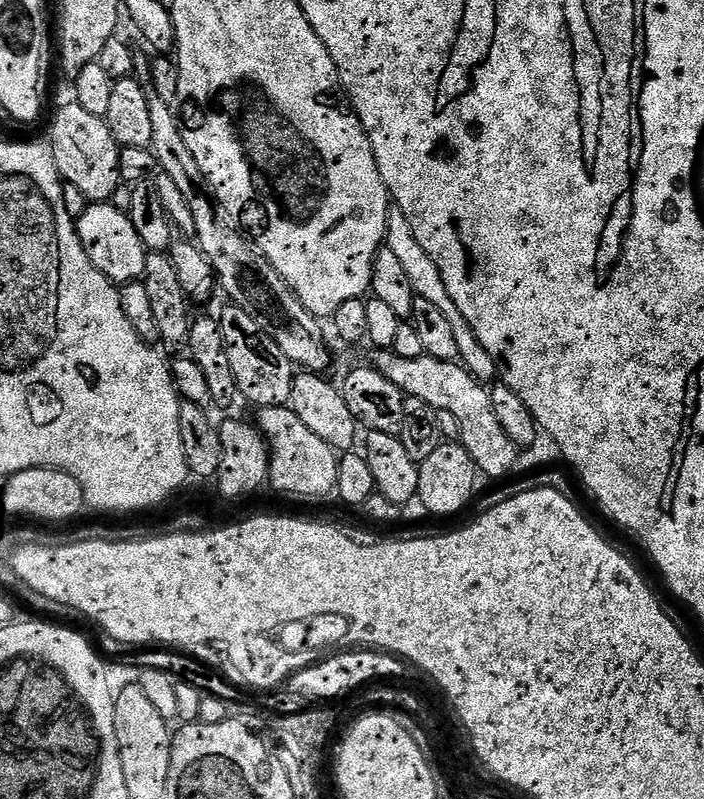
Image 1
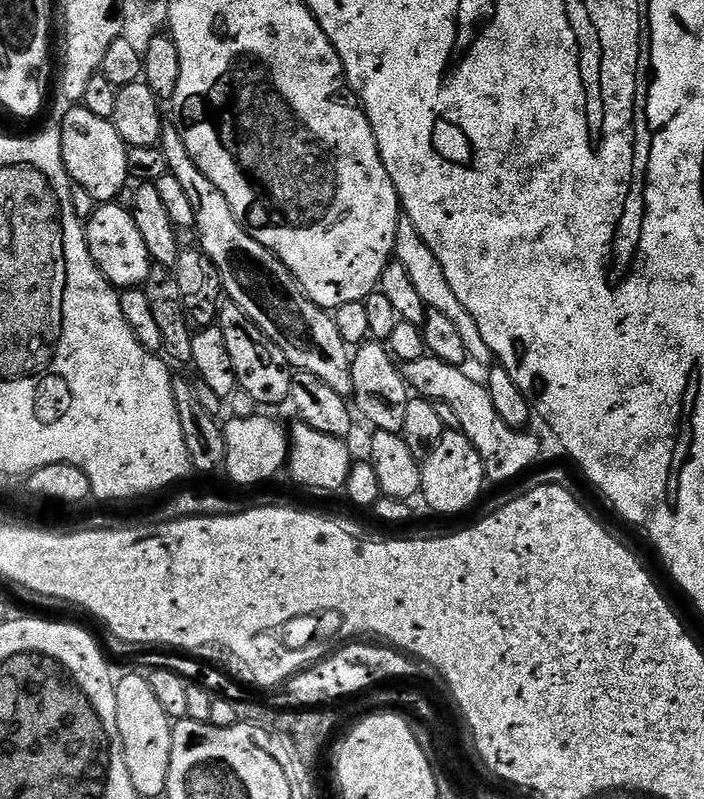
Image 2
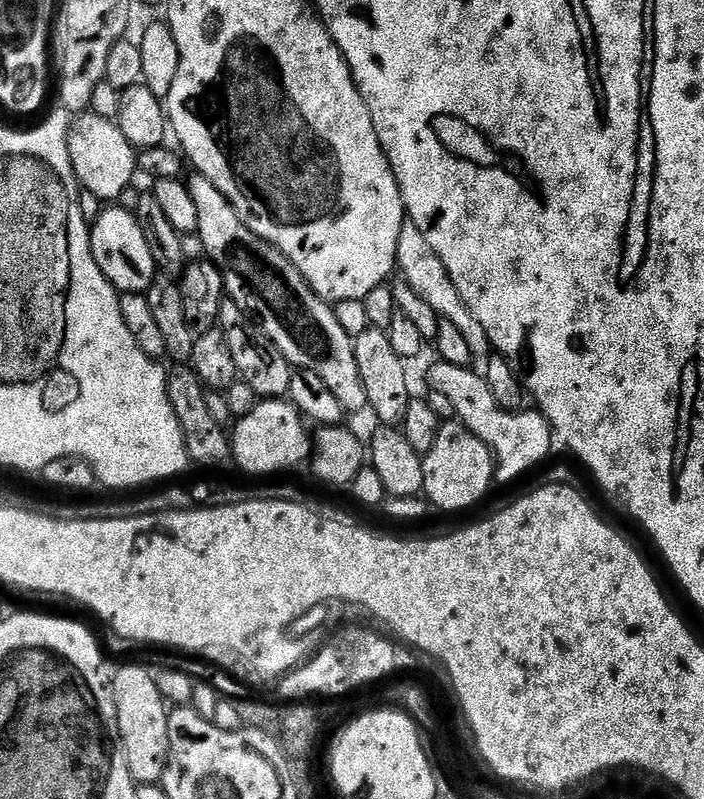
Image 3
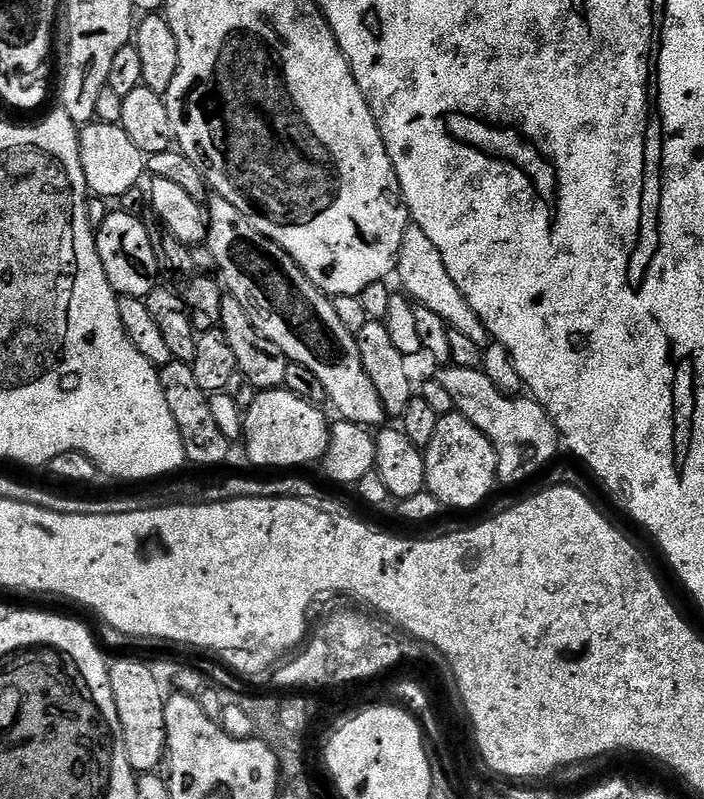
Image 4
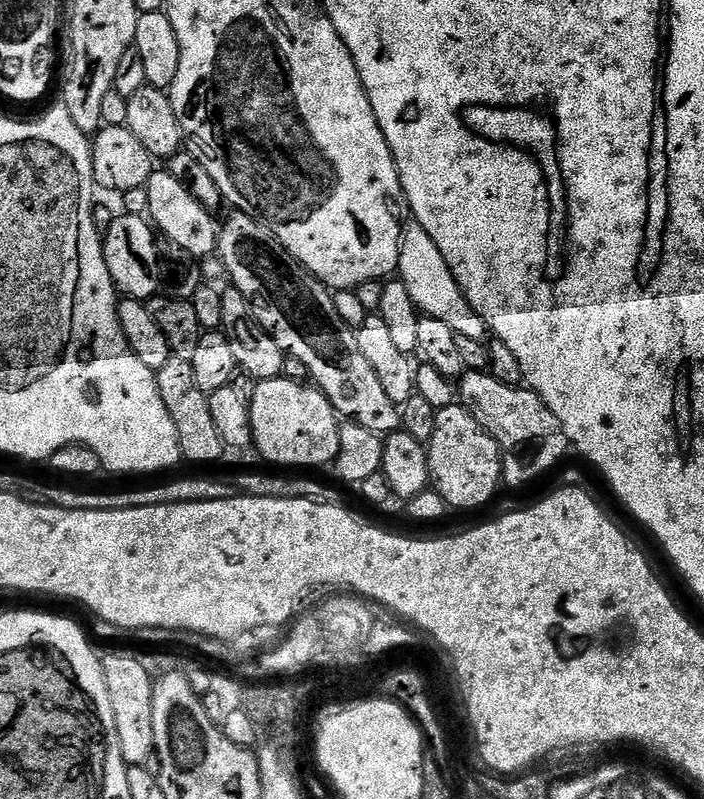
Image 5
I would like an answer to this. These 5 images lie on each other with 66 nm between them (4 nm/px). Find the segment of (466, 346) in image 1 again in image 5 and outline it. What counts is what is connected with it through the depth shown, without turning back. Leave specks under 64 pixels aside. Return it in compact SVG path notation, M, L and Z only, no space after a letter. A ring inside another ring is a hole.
M415 222L405 223L400 234L398 279L406 286L406 290L410 290L410 298L414 298L417 310L424 316L446 322L446 326L450 326L457 336L483 341L489 335L483 318L470 306L450 266L446 266L442 250L434 246L434 238L430 238L430 234L426 234L426 230L422 230L422 226Z

